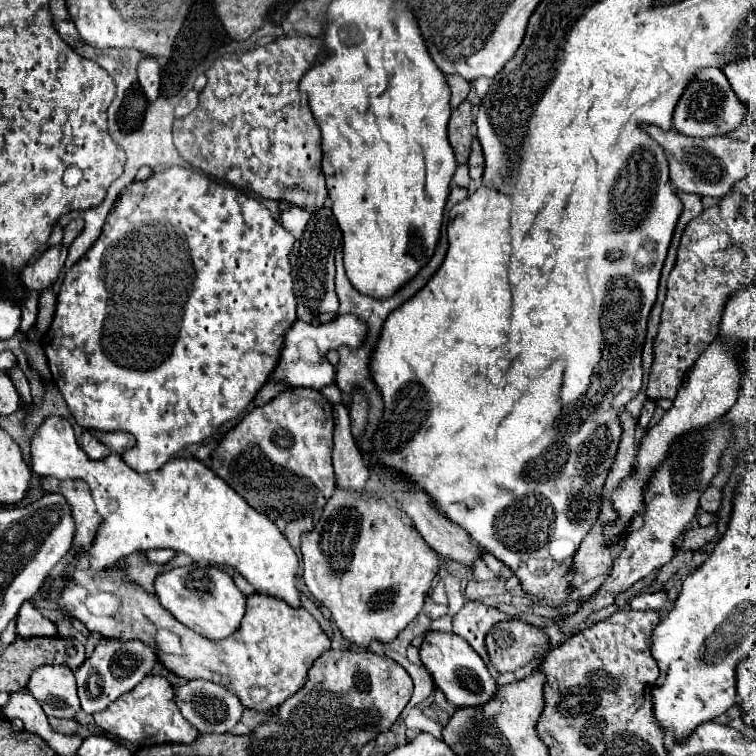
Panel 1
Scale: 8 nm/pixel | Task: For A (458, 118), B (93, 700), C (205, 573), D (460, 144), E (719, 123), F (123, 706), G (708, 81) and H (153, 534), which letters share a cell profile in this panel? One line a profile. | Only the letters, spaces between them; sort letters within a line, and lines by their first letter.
A D
B
C
E G
F
H

